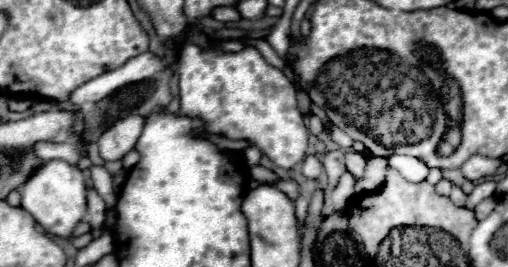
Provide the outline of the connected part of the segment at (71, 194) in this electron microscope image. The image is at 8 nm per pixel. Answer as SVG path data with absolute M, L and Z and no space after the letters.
M50 160L40 166L20 188L22 192L22 208L34 216L34 220L48 232L60 238L70 238L76 224L84 218L86 212L86 184L82 172L64 162Z

